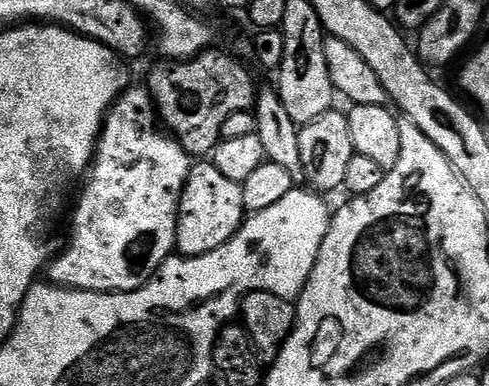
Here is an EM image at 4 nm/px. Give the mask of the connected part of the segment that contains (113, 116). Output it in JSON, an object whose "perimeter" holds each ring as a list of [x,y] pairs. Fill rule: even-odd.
{"perimeter":[[[134,84],[123,90],[103,121],[98,149],[85,179],[86,187],[74,210],[70,243],[62,255],[59,253],[49,263],[49,281],[69,290],[91,290],[101,294],[132,292],[151,282],[159,268],[175,253],[178,209],[191,169],[192,155],[177,139],[160,129],[158,111],[149,89]]]}

